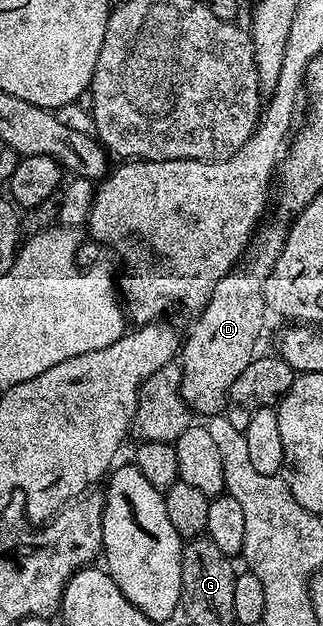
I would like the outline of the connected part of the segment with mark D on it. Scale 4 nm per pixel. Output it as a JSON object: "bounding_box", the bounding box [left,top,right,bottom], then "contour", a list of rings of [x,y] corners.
{"bounding_box":[182,221,288,419],"contour":[[[272,221],[261,224],[257,228],[247,250],[246,260],[237,264],[235,269],[227,273],[214,287],[210,299],[199,312],[192,330],[186,333],[182,341],[182,395],[184,402],[188,404],[193,414],[202,415],[207,419],[223,414],[228,408],[228,396],[230,387],[238,380],[238,375],[250,367],[252,358],[257,356],[256,344],[264,333],[264,317],[266,318],[266,306],[264,303],[264,281],[270,275],[278,255],[282,255],[282,247],[288,238],[288,225],[285,222]]]}

